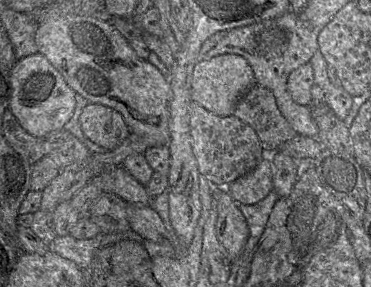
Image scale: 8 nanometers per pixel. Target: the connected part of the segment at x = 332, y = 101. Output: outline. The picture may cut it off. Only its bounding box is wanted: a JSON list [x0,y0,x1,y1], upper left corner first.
[309,50,353,120]

